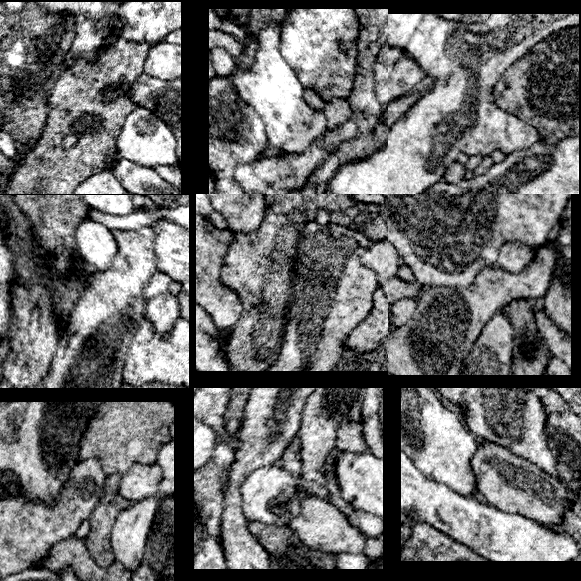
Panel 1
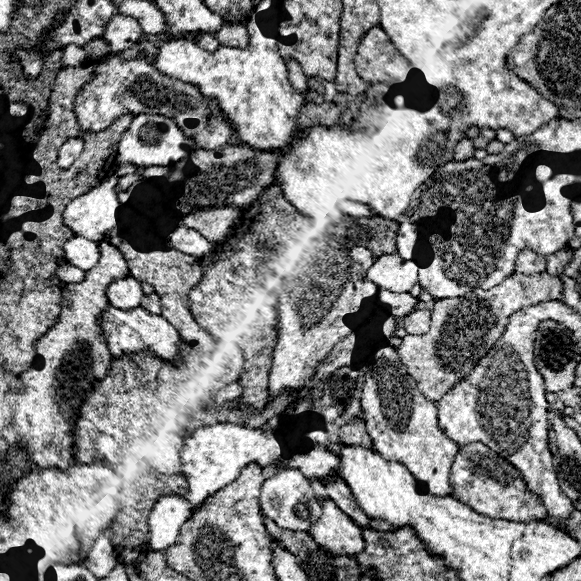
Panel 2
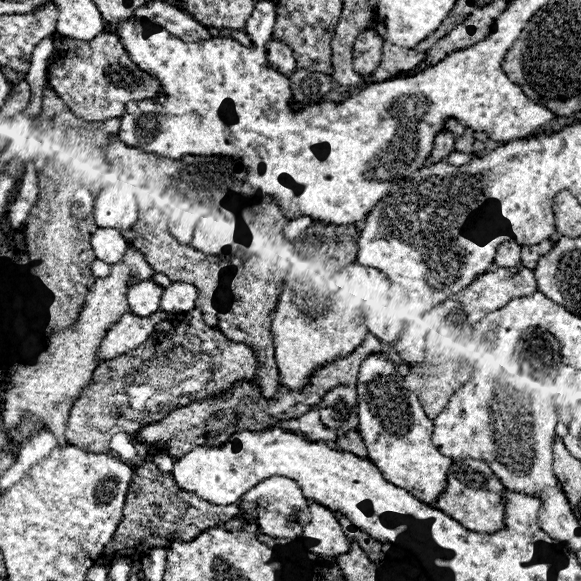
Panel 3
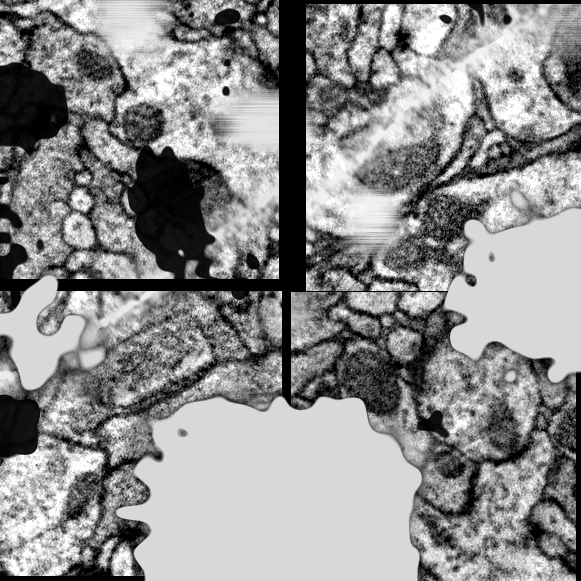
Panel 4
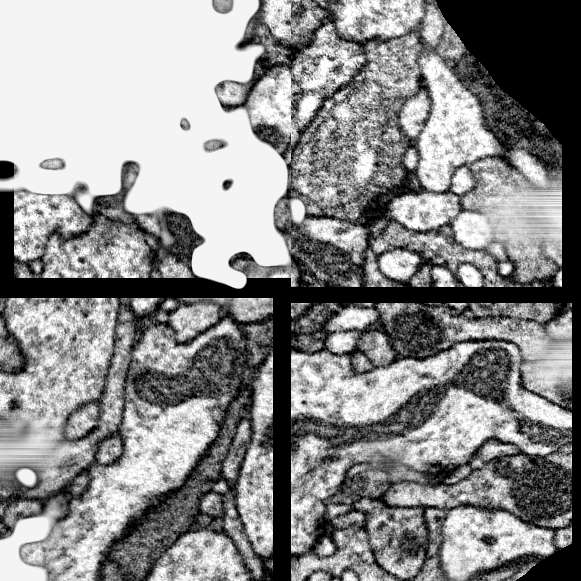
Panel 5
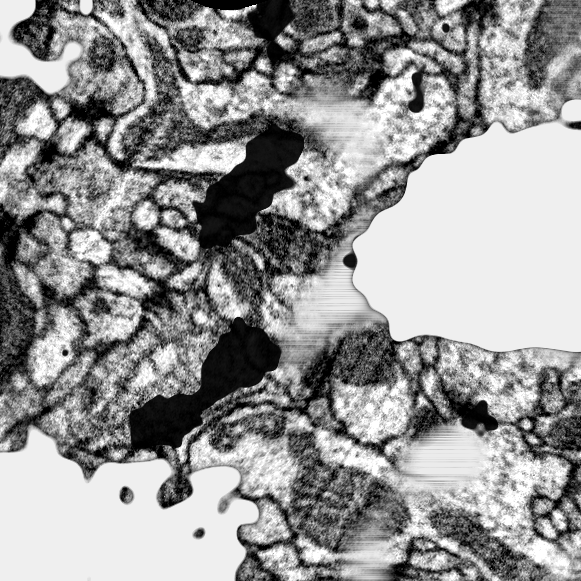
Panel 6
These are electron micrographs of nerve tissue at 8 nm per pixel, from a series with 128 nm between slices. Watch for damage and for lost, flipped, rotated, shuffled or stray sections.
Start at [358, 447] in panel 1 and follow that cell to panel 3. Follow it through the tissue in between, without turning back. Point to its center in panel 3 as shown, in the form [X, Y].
[352, 442]

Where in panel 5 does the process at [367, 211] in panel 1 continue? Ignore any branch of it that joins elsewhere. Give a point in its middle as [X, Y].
[305, 334]

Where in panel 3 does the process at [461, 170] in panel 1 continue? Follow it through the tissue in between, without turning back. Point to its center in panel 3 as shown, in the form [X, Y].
[444, 142]

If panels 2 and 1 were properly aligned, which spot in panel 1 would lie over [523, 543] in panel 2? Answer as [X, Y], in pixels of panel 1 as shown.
[534, 541]

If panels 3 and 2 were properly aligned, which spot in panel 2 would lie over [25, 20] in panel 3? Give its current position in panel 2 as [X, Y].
[40, 39]

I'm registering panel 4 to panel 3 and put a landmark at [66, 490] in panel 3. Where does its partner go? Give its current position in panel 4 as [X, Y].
[54, 476]

